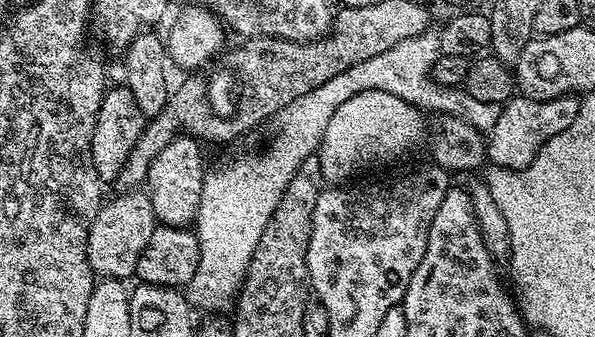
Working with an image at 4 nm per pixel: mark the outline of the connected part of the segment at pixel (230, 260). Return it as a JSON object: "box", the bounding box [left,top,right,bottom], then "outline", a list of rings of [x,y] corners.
{"box":[186,32,501,315],"outline":[[[435,32],[415,33],[402,39],[402,43],[394,43],[388,51],[362,63],[354,63],[354,67],[334,75],[334,79],[326,79],[322,87],[298,95],[294,103],[286,103],[274,118],[276,142],[261,161],[240,157],[213,173],[212,170],[205,172],[202,199],[194,222],[198,239],[198,271],[194,271],[194,279],[190,279],[186,287],[188,304],[193,310],[209,309],[212,312],[209,314],[220,315],[223,309],[231,310],[235,306],[250,259],[254,259],[254,247],[258,247],[258,239],[262,239],[262,231],[266,231],[274,207],[278,207],[298,167],[319,150],[331,116],[342,103],[346,103],[346,99],[362,91],[386,91],[398,95],[398,99],[406,99],[422,111],[437,109],[437,114],[461,117],[481,131],[490,131],[494,127],[501,110],[499,104],[479,102],[466,92],[453,91],[432,80],[432,64],[440,56],[440,39]]]}

